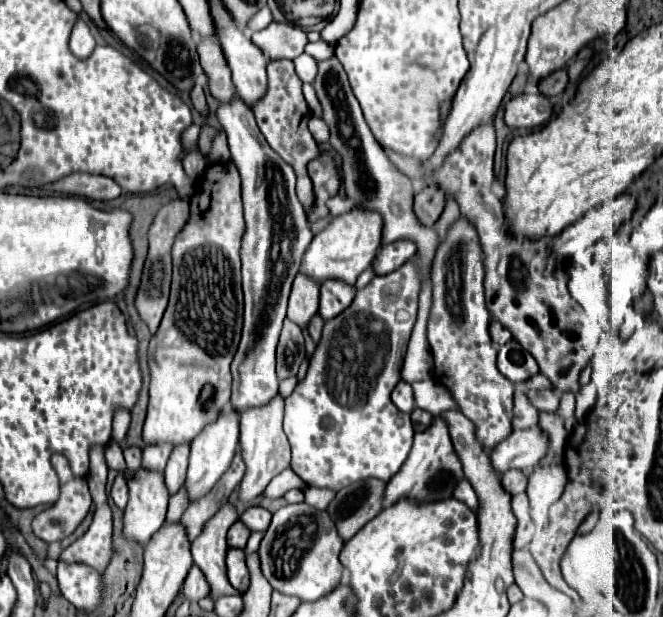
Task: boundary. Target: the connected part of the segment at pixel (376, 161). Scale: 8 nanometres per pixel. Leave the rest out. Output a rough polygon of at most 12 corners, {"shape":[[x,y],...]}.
{"shape":[[318,62],[314,90],[354,206],[384,218],[382,244],[412,240],[422,278],[434,228],[414,186],[372,136],[342,64]]}

